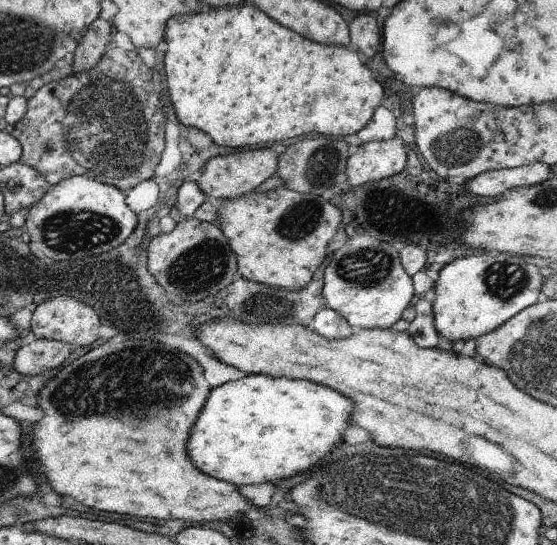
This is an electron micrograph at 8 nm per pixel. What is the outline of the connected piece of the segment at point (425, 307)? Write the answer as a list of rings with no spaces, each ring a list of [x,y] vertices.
[[[426,300],[416,302],[416,316],[404,332],[416,342],[416,346],[420,346],[424,350],[432,350],[432,348],[438,346],[440,334],[434,328],[432,302],[426,302]]]

